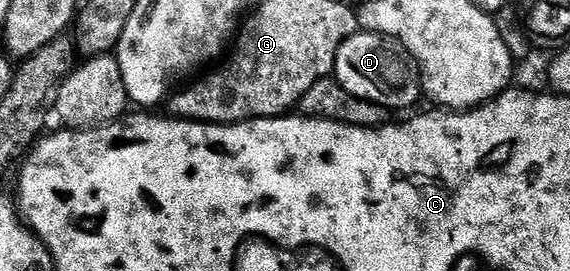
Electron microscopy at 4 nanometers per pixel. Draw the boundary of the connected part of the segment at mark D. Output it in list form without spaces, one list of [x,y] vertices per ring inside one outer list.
[[[350,34],[336,48],[333,55],[334,66],[333,78],[342,90],[355,98],[383,106],[389,112],[407,110],[410,106],[417,105],[419,98],[421,99],[421,82],[412,63],[382,34]]]

